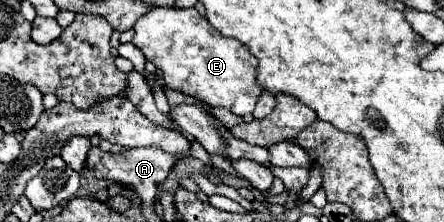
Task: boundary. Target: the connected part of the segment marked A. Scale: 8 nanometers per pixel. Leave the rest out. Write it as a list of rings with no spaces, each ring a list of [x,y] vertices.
[[[91,147],[87,155],[87,169],[97,177],[97,179],[111,179],[117,181],[129,189],[133,189],[143,201],[151,201],[159,189],[159,185],[167,179],[169,171],[175,167],[179,159],[175,155],[167,155],[165,151],[159,151],[157,147],[137,147],[137,149],[127,149],[123,153],[105,153],[99,147]]]

